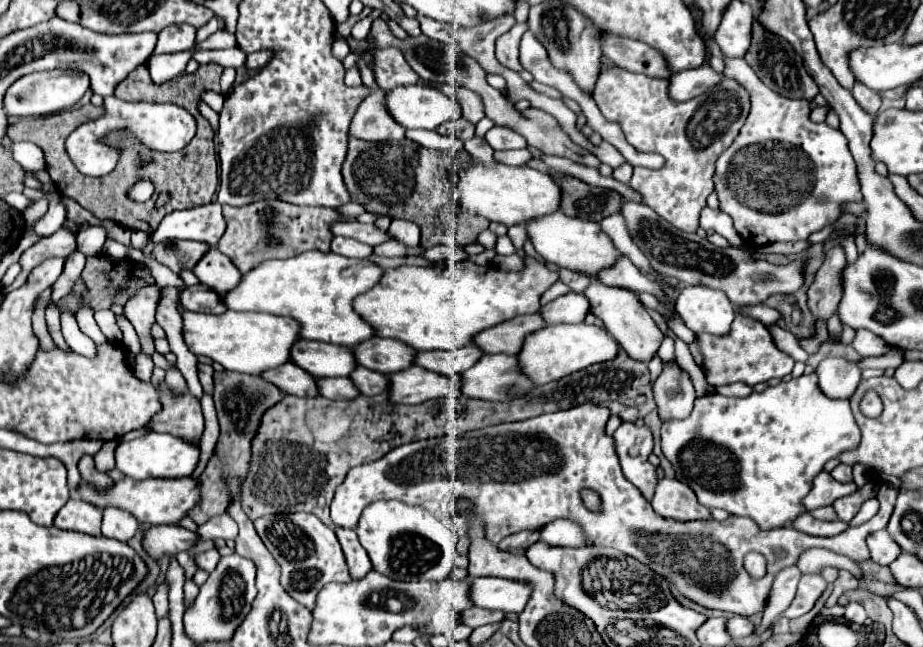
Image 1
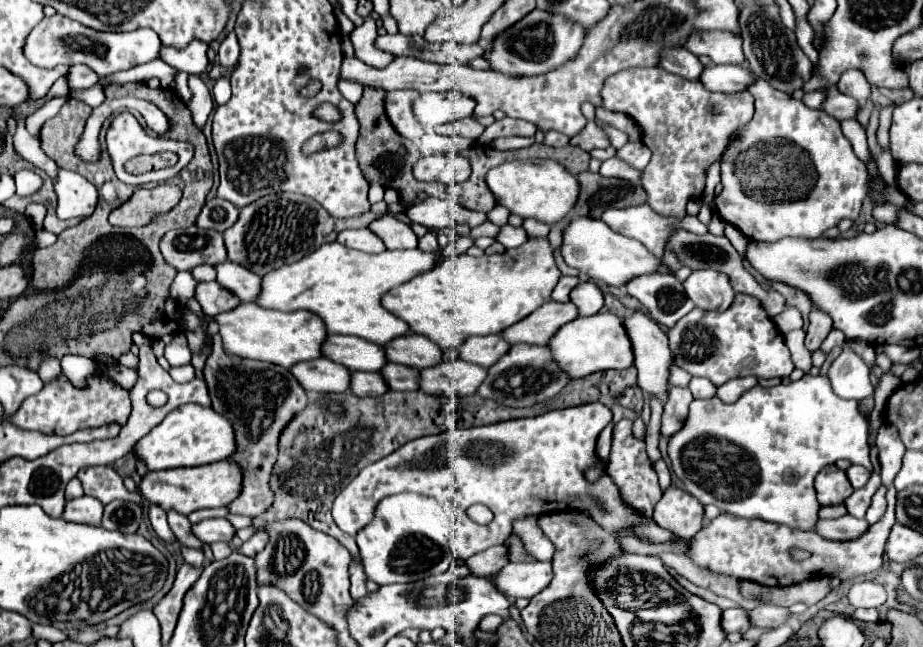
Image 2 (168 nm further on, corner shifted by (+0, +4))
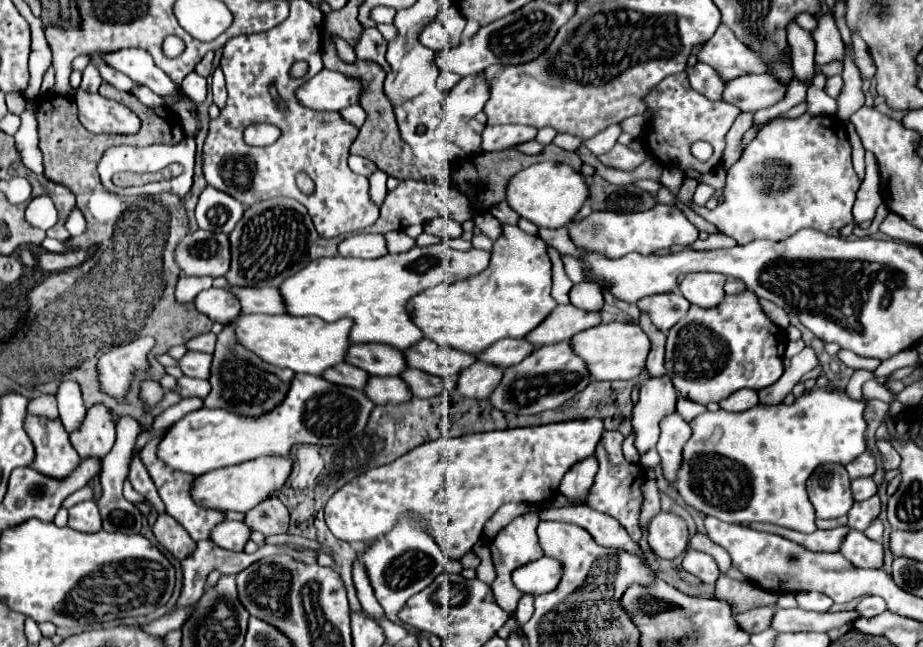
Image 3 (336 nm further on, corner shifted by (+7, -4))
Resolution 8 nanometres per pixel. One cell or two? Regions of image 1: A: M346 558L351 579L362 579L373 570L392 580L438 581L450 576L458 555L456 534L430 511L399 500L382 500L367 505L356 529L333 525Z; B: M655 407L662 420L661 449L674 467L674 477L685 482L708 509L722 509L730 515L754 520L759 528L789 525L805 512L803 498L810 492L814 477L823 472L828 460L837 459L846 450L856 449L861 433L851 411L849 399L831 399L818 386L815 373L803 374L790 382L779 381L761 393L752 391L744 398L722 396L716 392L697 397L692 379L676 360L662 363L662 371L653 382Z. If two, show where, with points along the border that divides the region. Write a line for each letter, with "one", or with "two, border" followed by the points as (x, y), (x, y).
A: two, border (356, 529), (355, 532), (359, 543), (369, 557), (373, 568)
B: two, border (697, 397), (686, 417), (670, 418), (662, 421)

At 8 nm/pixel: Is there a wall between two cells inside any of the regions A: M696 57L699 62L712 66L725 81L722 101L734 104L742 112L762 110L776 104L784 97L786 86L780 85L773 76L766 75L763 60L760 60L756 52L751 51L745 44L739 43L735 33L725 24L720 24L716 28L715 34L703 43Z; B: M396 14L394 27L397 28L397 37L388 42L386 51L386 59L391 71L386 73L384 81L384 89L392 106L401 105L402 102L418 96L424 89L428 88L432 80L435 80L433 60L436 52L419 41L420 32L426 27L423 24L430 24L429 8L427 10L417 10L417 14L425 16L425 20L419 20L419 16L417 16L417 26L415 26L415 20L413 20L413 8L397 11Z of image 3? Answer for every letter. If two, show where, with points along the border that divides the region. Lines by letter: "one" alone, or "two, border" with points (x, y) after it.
A: two, border (764, 72), (746, 73), (725, 81)
B: one

